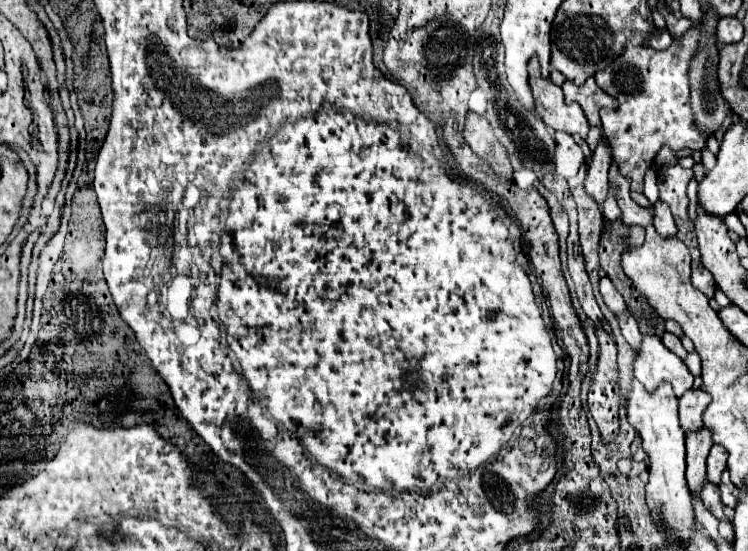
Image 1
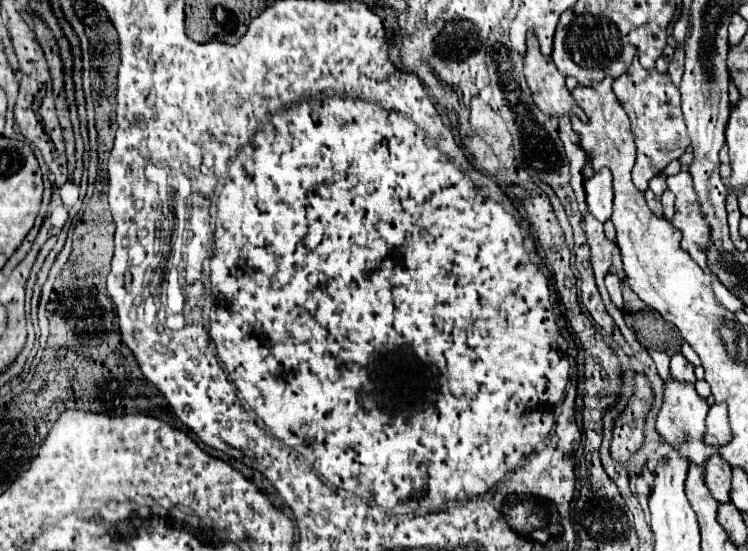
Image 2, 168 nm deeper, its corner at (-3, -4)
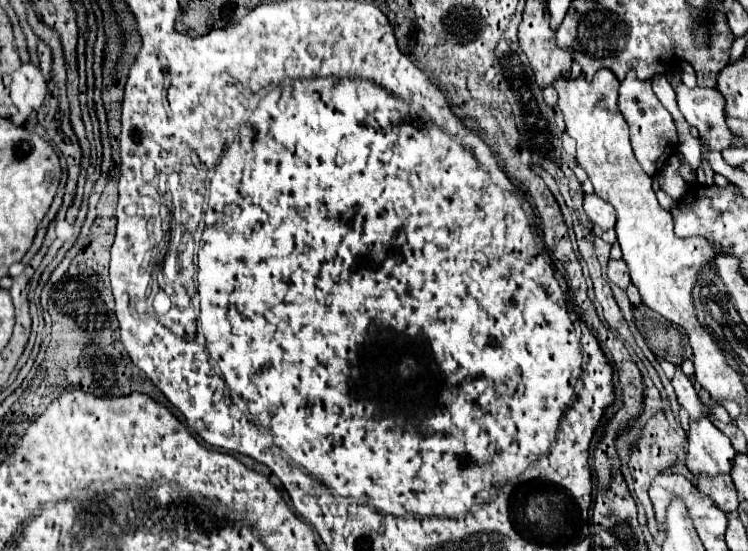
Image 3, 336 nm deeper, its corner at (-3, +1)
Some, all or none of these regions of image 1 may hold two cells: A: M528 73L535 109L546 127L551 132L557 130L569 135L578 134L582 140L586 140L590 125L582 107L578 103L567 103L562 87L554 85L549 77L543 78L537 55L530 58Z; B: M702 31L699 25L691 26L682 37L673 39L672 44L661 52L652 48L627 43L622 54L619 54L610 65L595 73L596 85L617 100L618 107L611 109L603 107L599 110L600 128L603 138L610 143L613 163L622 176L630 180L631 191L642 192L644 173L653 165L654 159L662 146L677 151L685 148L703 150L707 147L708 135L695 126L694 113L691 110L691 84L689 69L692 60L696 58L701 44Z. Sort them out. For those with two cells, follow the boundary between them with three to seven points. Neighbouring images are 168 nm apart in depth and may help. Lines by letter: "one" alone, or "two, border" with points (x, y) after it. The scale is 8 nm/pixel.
A: one
B: one

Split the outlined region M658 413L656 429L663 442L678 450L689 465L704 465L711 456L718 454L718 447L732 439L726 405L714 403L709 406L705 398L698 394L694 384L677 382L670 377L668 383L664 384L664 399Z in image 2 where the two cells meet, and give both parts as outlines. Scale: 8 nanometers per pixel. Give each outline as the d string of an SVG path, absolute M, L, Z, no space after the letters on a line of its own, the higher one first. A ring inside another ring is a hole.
M672 377L664 384L664 399L656 419L656 429L663 442L678 450L681 458L687 460L689 465L704 465L711 456L718 454L718 447L709 445L704 440L709 407L705 398L698 394L694 384L677 382Z
M714 403L706 416L704 440L709 445L722 447L732 439L732 430L728 422L728 411L724 403Z

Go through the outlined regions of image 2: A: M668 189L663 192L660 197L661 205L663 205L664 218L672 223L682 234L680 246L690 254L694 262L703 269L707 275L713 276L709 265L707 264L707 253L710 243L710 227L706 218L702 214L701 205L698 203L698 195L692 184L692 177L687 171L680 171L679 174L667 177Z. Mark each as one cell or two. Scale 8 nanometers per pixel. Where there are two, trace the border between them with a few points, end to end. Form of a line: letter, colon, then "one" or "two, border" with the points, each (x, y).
A: two, border (667, 189), (673, 194), (675, 199), (671, 221)

